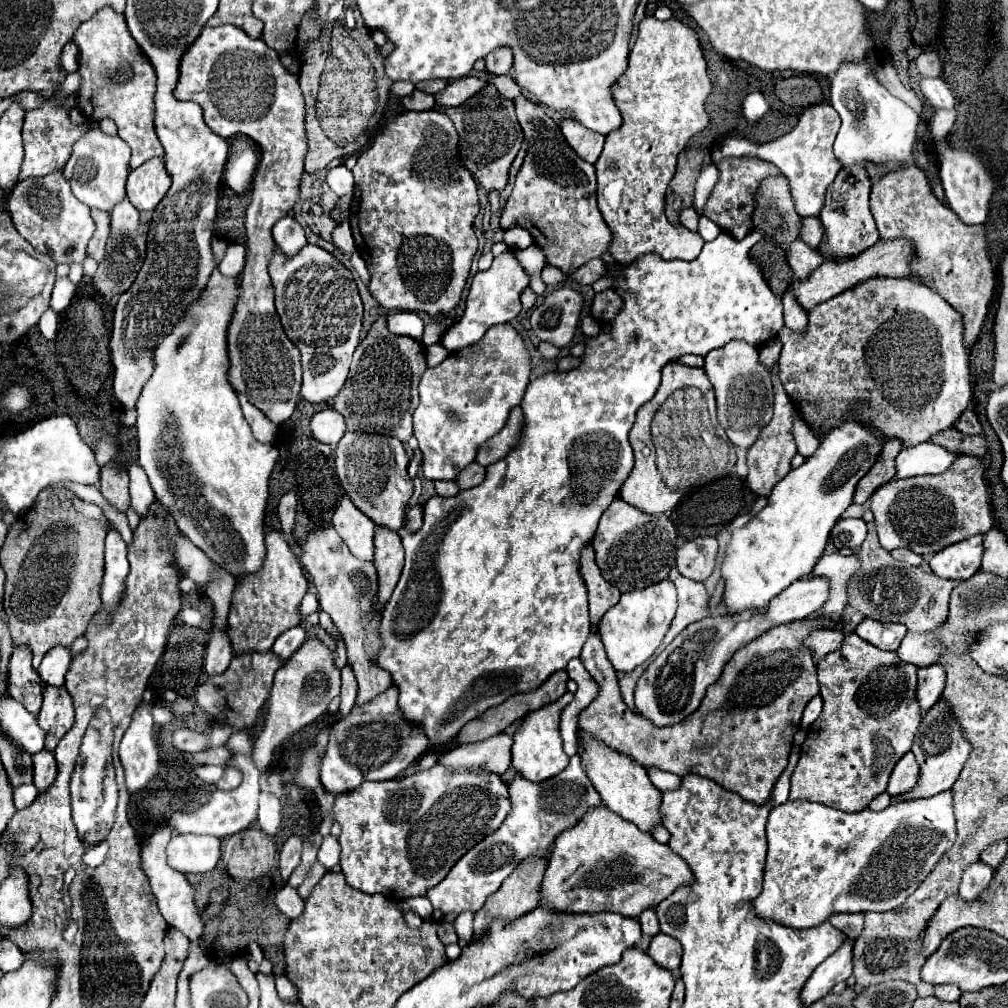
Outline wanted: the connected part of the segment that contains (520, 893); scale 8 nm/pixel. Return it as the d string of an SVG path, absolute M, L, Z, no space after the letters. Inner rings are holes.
M544 856L544 860L528 858L524 864L520 864L520 868L516 868L516 872L512 872L512 876L508 880L504 880L504 884L492 896L488 896L484 908L480 908L480 912L476 912L474 938L482 936L488 930L490 922L496 920L496 918L504 918L506 922L512 922L518 916L524 916L526 912L534 910L540 902L540 880L544 878L544 868L546 866L548 866L548 856Z

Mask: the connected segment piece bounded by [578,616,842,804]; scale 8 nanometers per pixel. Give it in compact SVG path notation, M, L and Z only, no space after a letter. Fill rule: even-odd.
M814 616L788 626L780 624L770 628L728 660L720 680L708 688L700 708L692 712L688 720L668 728L656 728L650 720L626 708L616 670L604 656L600 636L592 634L582 648L580 660L602 690L596 700L580 712L578 728L604 740L610 748L632 756L644 768L658 766L678 776L690 772L700 774L730 792L738 792L744 800L764 804L788 764L792 736L800 730L802 712L812 696L820 692L816 660L812 650L802 642L814 630L838 626L842 626L842 620Z

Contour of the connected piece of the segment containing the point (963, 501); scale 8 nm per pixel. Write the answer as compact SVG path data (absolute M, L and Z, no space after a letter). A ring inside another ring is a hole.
M960 454L948 472L890 480L872 494L870 508L882 548L910 548L922 556L936 554L942 548L962 542L974 534L986 534L994 526L984 466L978 458L966 454Z

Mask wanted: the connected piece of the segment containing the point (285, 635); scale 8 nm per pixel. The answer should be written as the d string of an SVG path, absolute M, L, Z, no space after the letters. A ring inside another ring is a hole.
M296 626L296 628L290 628L286 632L282 632L274 646L272 646L272 652L284 662L288 660L290 656L302 645L306 638L306 631L302 626Z

